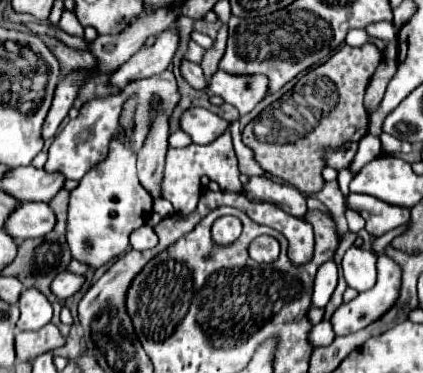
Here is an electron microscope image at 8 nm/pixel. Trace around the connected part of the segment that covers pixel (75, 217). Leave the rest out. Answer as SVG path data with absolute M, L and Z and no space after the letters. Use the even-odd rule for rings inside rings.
M112 141L106 161L84 175L80 185L70 193L66 239L72 257L88 263L90 267L102 267L110 259L124 255L130 245L130 233L136 227L142 227L150 213L152 197L138 181L136 155L122 141Z

